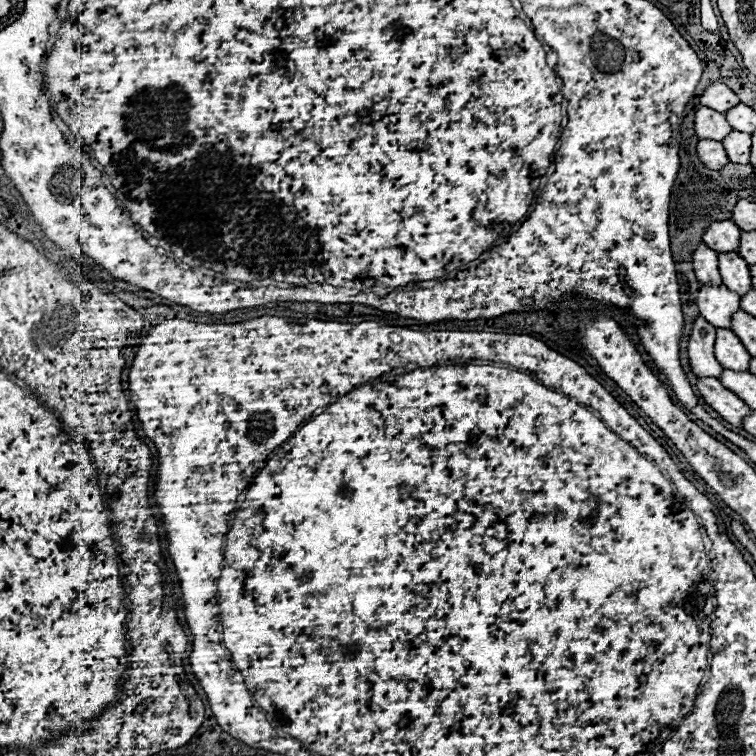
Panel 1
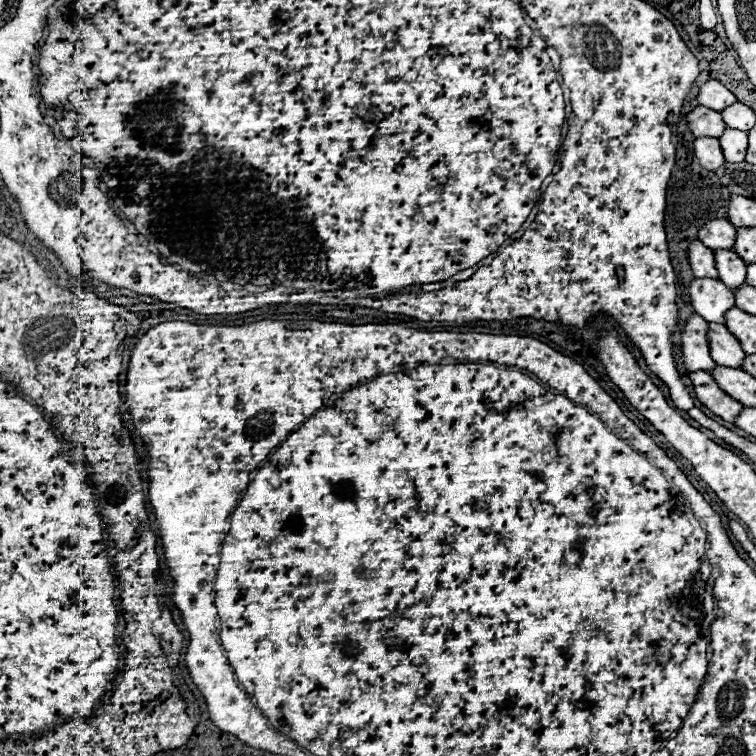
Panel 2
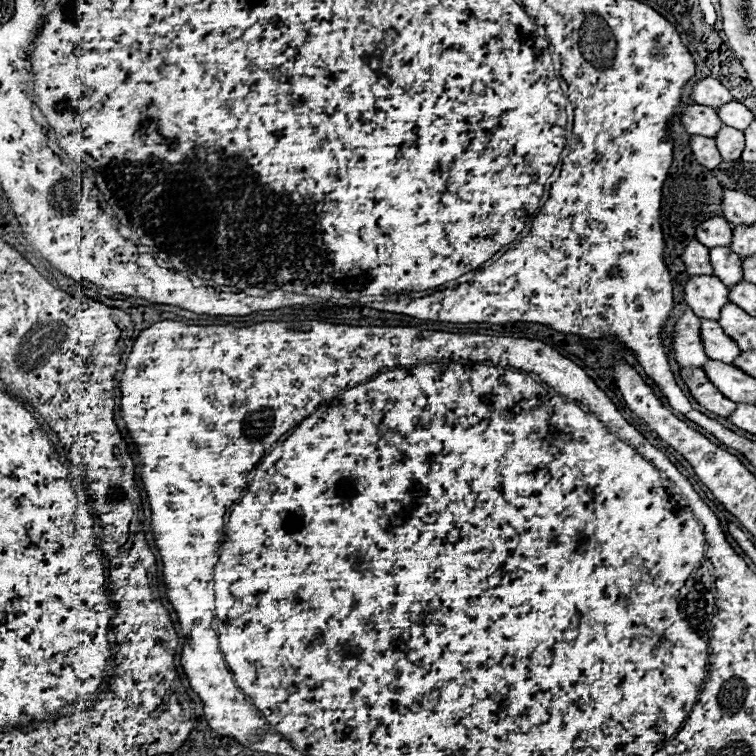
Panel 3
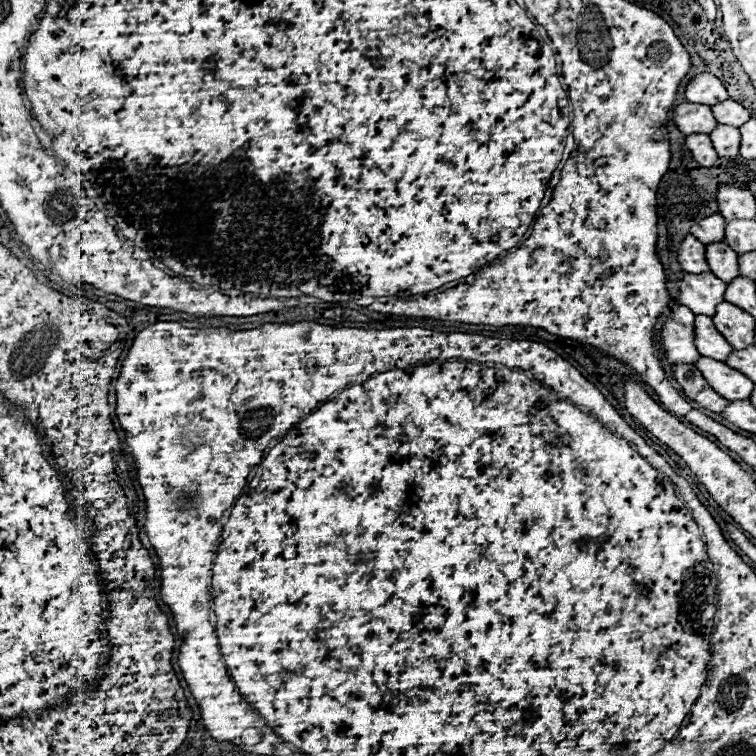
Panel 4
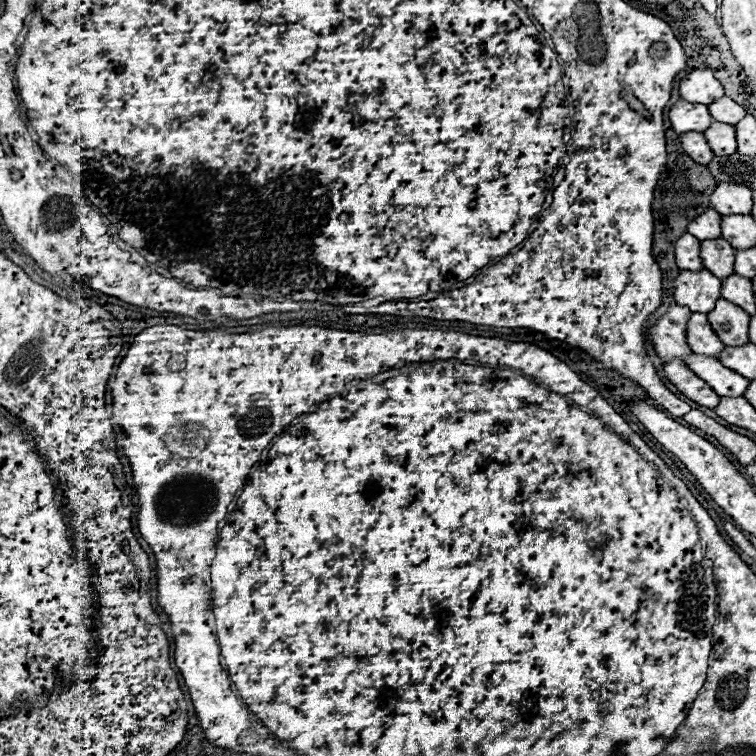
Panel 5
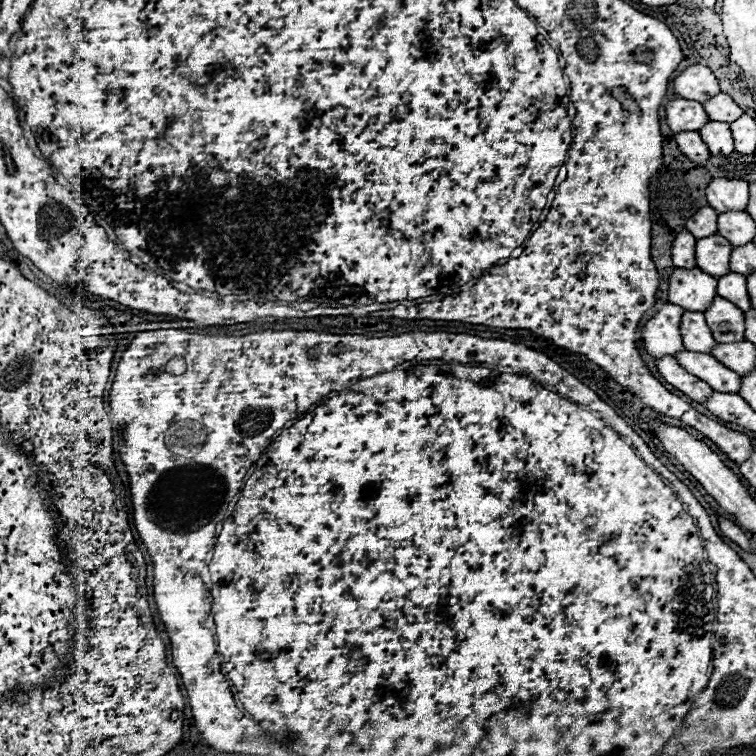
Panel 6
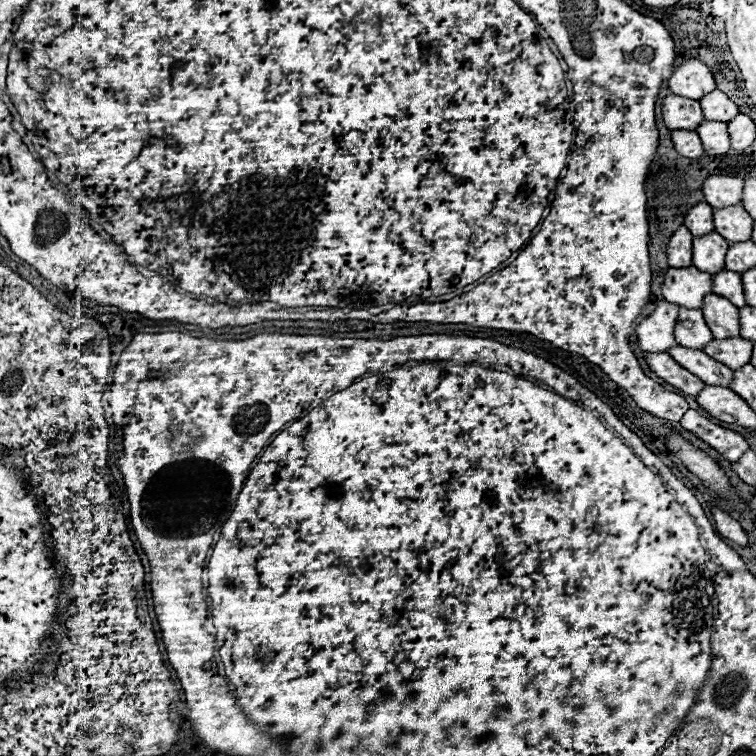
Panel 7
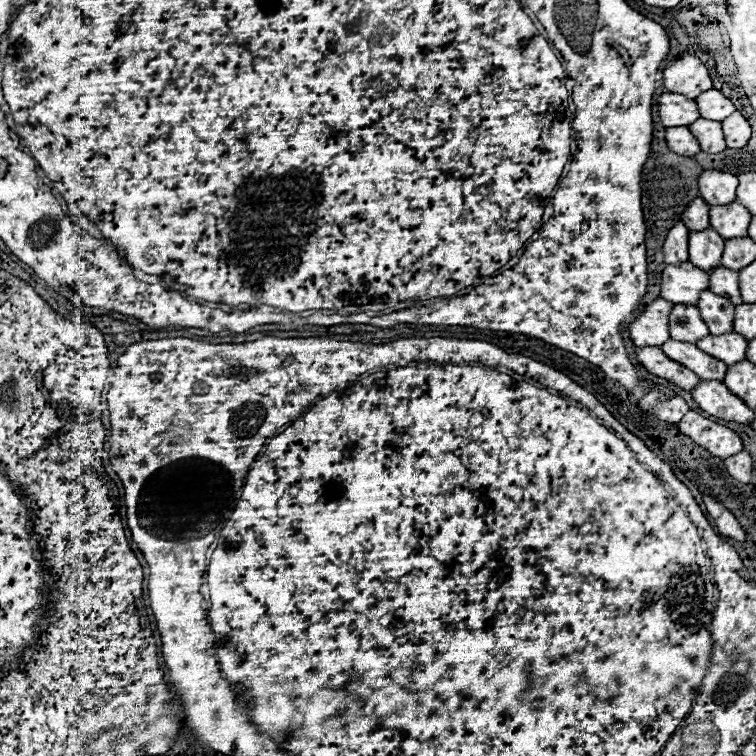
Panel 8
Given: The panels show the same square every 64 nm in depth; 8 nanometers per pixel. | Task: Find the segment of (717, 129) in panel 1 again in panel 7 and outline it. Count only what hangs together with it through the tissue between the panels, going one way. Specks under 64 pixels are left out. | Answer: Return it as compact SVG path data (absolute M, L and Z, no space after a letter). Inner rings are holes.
M670 94L662 100L662 118L670 130L696 130L704 122L698 100Z

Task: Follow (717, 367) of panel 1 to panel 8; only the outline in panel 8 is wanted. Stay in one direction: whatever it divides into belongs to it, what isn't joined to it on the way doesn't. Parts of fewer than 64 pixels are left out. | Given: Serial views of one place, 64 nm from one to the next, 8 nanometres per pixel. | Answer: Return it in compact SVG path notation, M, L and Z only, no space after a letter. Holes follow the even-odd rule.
M656 298L652 304L648 304L646 310L628 328L632 342L638 348L646 348L646 346L660 348L662 342L670 340L668 316L672 308L674 304L666 302L664 298Z

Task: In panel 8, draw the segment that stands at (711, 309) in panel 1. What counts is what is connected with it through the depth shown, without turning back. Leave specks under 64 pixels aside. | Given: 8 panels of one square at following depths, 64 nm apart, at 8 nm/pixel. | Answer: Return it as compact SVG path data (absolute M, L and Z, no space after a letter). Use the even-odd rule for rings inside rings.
M690 262L680 266L666 266L662 272L662 298L674 304L698 304L698 298L708 290L708 272L692 266Z

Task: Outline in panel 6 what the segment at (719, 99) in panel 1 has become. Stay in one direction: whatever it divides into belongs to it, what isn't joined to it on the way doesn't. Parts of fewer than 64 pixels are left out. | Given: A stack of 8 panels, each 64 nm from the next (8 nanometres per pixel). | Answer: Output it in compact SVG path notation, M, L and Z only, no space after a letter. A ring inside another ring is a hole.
M696 64L686 68L680 76L676 76L674 92L686 100L706 102L706 98L712 98L720 92L720 86L708 66Z

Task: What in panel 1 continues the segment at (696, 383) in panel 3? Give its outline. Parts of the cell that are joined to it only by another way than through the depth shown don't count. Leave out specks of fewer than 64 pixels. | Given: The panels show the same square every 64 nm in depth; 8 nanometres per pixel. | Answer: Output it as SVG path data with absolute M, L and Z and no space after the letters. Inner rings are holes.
M698 378L696 386L706 404L710 404L726 422L740 428L744 418L750 416L752 410L734 392L724 388L718 378Z

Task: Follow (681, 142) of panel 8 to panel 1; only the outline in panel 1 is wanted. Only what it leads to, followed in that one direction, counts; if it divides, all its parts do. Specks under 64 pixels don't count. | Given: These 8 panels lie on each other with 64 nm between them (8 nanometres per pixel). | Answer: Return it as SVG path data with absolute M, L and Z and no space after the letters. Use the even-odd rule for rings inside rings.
M700 140L700 142L698 142L698 156L700 156L702 164L706 164L710 170L720 170L722 166L728 164L726 150L724 150L722 142Z

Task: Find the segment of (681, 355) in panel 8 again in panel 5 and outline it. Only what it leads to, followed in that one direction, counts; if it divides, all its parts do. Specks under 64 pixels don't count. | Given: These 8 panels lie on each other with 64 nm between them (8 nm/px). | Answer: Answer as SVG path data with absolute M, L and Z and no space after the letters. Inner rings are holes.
M692 354L690 358L684 358L684 362L686 366L690 366L692 372L696 372L704 382L708 382L718 396L732 396L732 398L744 396L750 384L748 378L734 374L734 370L726 370L726 366L718 362L718 358Z

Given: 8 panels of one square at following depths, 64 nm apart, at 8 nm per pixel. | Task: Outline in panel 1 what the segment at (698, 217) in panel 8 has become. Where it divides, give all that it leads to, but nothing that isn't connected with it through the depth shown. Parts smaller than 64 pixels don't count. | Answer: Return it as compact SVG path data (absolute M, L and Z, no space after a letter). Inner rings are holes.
M724 220L724 222L712 222L708 230L704 232L702 240L708 248L716 252L736 252L740 246L740 230L734 226L734 222Z

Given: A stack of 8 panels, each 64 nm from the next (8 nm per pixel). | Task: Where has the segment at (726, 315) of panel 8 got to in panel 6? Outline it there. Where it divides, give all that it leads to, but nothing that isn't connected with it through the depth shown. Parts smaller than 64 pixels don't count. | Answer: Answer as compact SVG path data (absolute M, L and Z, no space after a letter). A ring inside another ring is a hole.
M716 296L710 310L704 312L706 322L714 334L714 338L720 344L730 344L730 342L744 342L744 312L738 310L732 302L726 298Z

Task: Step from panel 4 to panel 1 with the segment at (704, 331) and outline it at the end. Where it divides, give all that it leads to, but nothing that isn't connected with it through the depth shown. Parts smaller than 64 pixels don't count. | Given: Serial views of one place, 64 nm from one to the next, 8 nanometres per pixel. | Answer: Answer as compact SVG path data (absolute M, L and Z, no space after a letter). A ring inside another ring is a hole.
M716 330L716 346L714 354L718 362L736 372L746 372L750 370L750 354L746 354L746 348L742 342L738 342L738 336L732 330Z

